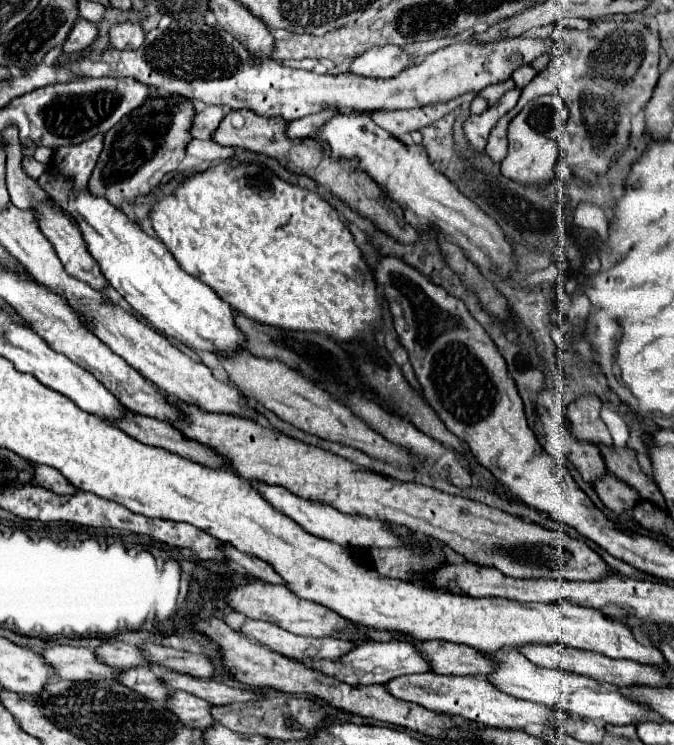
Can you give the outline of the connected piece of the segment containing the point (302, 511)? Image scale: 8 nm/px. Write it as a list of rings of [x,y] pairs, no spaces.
[[[251,482],[251,486],[259,492],[263,492],[263,496],[275,504],[275,508],[279,512],[283,512],[285,516],[293,518],[299,526],[303,526],[309,534],[313,536],[319,536],[319,538],[327,538],[335,544],[341,544],[341,546],[357,546],[357,548],[389,548],[389,546],[397,546],[401,540],[395,536],[395,530],[397,532],[407,532],[403,528],[393,528],[391,524],[387,522],[381,522],[381,520],[369,520],[365,516],[349,516],[349,514],[343,514],[343,512],[335,512],[335,508],[327,506],[327,504],[319,504],[319,502],[307,502],[307,500],[301,500],[297,496],[293,496],[291,492],[287,492],[285,488],[279,488],[279,486],[267,486],[267,484],[255,484]]]

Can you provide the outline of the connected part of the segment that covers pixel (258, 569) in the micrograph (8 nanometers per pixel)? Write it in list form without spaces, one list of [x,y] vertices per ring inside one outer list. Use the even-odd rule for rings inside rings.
[[[223,544],[223,550],[227,552],[227,556],[231,560],[235,560],[239,566],[245,568],[247,574],[259,578],[259,580],[265,580],[269,584],[285,584],[283,578],[269,566],[265,564],[263,560],[257,560],[255,556],[249,556],[249,554],[243,554],[243,552],[237,552],[235,548],[231,548],[231,544]]]

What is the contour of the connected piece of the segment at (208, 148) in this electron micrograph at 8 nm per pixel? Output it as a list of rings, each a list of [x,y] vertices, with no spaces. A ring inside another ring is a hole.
[[[191,140],[187,146],[187,154],[197,156],[201,160],[217,162],[217,160],[227,160],[229,156],[235,156],[235,150],[229,146],[219,146],[215,140]]]

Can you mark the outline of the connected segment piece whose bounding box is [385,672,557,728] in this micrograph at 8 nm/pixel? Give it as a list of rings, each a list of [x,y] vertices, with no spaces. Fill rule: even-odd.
[[[433,672],[425,674],[409,674],[393,678],[385,684],[387,692],[399,700],[419,704],[427,710],[447,714],[447,716],[461,716],[467,722],[477,722],[483,726],[513,726],[521,728],[525,724],[549,724],[557,718],[557,712],[543,704],[519,700],[515,696],[499,692],[489,680],[483,676],[437,676]]]

